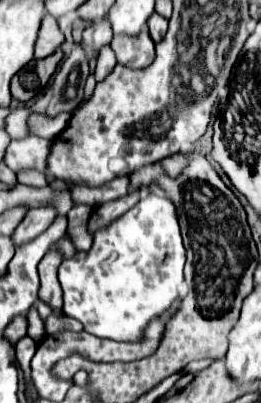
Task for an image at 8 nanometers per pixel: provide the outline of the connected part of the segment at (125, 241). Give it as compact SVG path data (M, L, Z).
M149 194L149 196L141 198L129 212L125 212L121 218L117 218L117 222L109 224L105 230L99 230L93 236L93 246L91 246L89 252L77 252L77 258L71 258L69 262L65 262L65 260L61 262L59 282L61 282L61 288L63 288L63 300L65 300L63 312L67 316L79 320L83 324L85 332L89 332L97 338L111 338L111 340L117 340L117 342L143 342L143 336L145 336L145 330L147 330L149 322L167 314L173 308L173 302L179 298L179 286L183 284L183 264L185 264L185 248L183 248L183 242L181 242L181 234L179 234L179 222L177 222L175 206L167 196Z

